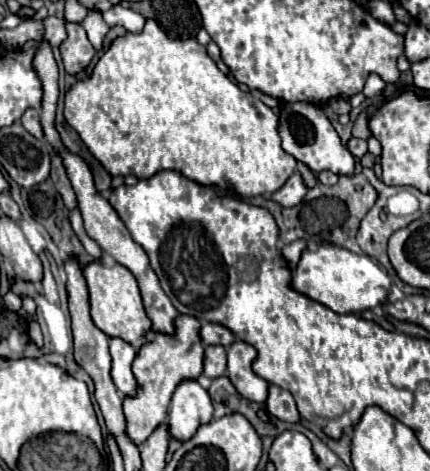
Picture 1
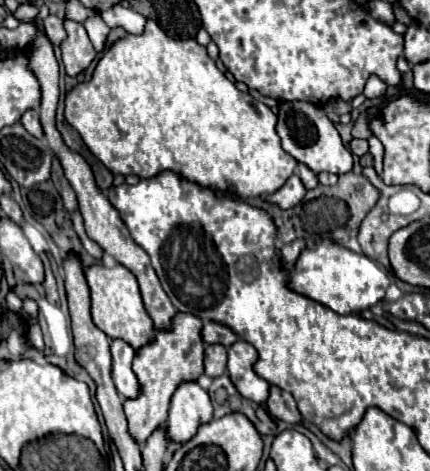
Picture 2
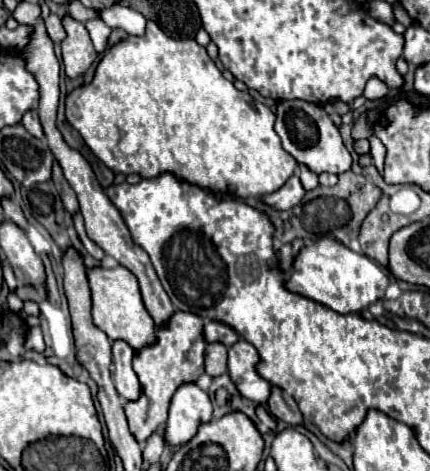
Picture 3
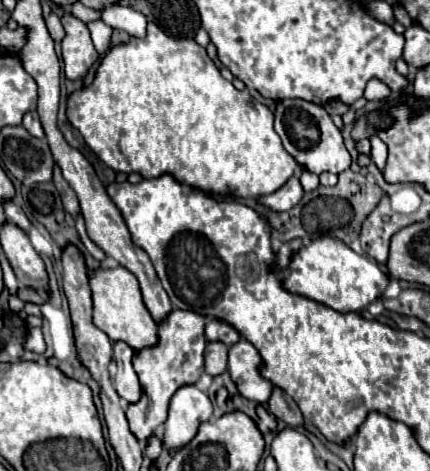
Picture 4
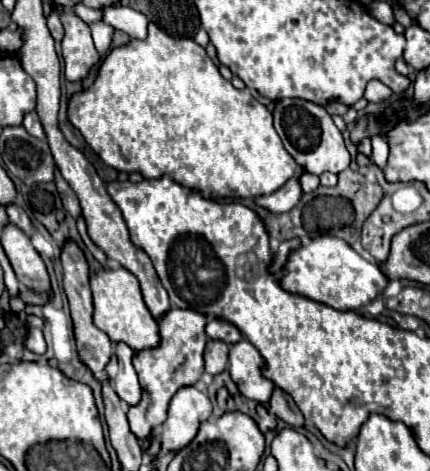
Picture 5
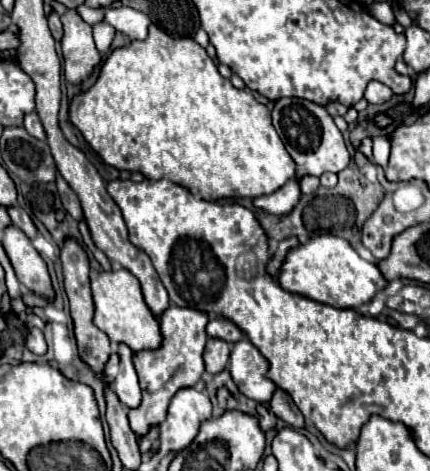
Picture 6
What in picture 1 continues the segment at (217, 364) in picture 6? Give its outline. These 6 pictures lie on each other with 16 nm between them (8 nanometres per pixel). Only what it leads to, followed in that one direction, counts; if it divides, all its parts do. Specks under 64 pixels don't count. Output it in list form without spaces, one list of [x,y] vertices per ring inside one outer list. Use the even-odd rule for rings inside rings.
[[[208,346],[204,350],[204,376],[218,378],[226,372],[226,348],[224,346]]]

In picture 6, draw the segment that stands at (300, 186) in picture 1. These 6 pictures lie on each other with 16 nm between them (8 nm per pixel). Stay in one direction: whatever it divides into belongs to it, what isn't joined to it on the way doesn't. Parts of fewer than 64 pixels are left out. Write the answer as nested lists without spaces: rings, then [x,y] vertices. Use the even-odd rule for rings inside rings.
[[[288,180],[282,188],[278,188],[276,192],[268,194],[268,196],[258,196],[252,200],[252,204],[268,214],[280,216],[290,212],[300,200],[300,186],[296,180]]]

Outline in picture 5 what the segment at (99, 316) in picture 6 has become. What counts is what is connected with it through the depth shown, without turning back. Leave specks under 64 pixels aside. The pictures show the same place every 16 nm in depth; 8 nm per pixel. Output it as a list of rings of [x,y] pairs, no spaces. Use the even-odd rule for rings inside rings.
[[[126,268],[100,270],[96,278],[90,280],[90,286],[94,296],[94,324],[102,332],[106,332],[112,342],[126,342],[134,352],[144,348],[156,348],[160,344],[158,320],[144,304],[140,284],[134,274],[130,274]]]

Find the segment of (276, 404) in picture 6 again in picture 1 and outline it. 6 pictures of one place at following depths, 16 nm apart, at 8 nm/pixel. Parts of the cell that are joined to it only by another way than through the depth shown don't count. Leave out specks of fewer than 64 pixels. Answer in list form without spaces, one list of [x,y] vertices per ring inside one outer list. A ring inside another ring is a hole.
[[[270,386],[270,394],[268,394],[268,400],[266,400],[266,410],[270,416],[278,418],[278,420],[284,420],[284,422],[300,422],[300,412],[296,408],[296,402],[292,398],[290,392],[278,388],[278,386]]]

